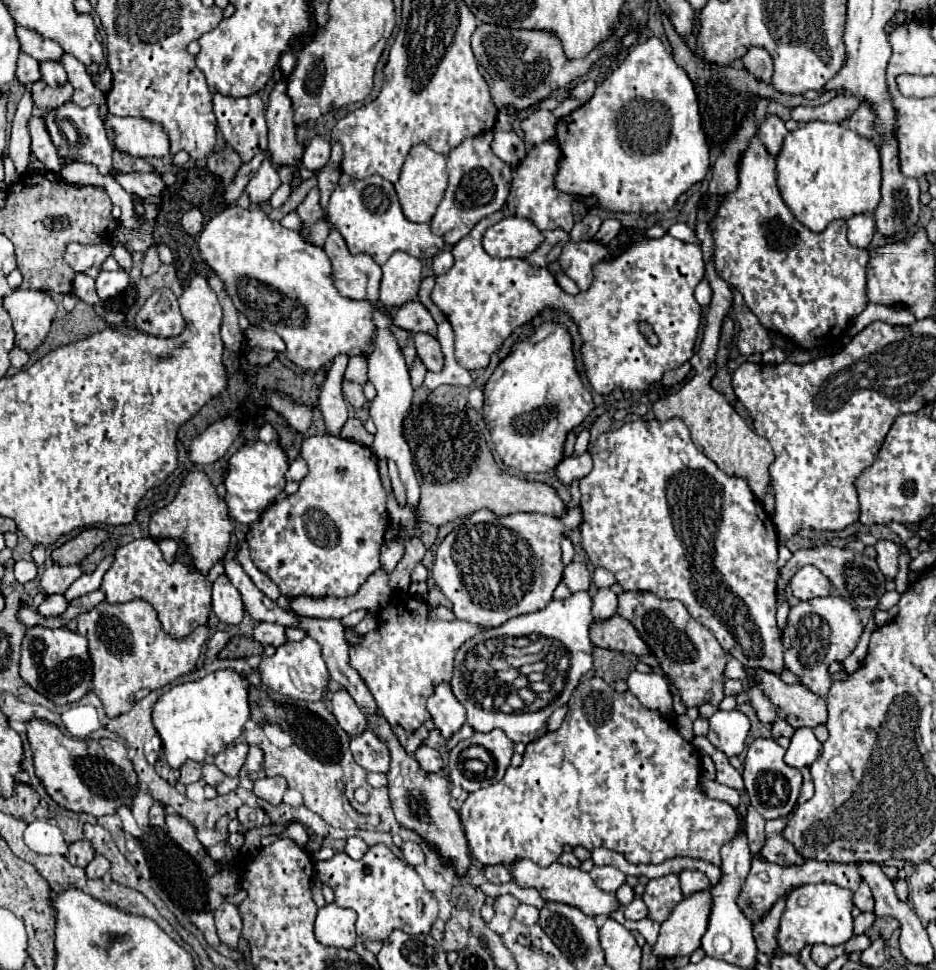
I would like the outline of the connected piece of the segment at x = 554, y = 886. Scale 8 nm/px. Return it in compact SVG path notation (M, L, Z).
M523 858L523 860L513 860L511 862L511 876L513 880L521 886L521 888L535 888L539 890L539 894L547 900L547 902L563 902L569 906L579 908L581 912L589 914L589 916L599 916L599 914L609 914L611 910L617 908L617 898L615 894L607 894L601 892L595 882L591 880L591 876L587 872L583 872L581 868L571 868L571 866L563 866L559 862L553 862L547 868L541 868L539 864Z

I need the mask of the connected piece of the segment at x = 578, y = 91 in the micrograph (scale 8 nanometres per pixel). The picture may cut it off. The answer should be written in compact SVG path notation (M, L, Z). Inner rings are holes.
M595 80L581 82L581 84L573 86L573 90L571 90L571 96L573 96L573 98L577 98L579 102L585 102L585 100L589 100L589 96L593 96L593 92L595 92L595 86L597 86L597 82L595 82Z

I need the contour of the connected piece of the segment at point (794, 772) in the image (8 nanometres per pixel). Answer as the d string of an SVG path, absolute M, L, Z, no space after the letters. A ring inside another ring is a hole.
M757 738L747 750L745 764L743 764L743 782L745 792L749 796L749 804L765 818L781 818L787 816L799 796L801 790L801 772L793 766L787 766L785 760L785 748L781 748L773 738Z

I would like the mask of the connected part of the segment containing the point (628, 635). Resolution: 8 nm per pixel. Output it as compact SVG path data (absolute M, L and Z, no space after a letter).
M617 614L605 622L595 622L591 626L591 642L599 648L631 652L635 656L651 654L649 646L643 642L633 624Z

